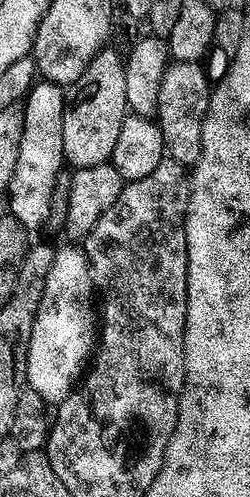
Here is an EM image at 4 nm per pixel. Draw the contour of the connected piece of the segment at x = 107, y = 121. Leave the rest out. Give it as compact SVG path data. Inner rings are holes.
M103 48L94 57L92 64L88 64L88 68L84 68L84 76L80 76L80 80L74 82L68 94L69 101L62 113L62 156L71 167L80 170L110 162L112 148L116 148L116 139L120 137L120 128L128 113L126 105L128 95L124 80L126 64L121 53L118 55L116 51L110 49Z

